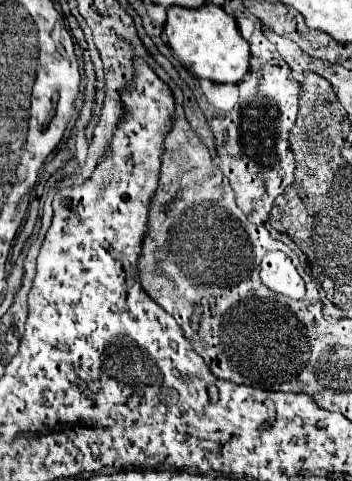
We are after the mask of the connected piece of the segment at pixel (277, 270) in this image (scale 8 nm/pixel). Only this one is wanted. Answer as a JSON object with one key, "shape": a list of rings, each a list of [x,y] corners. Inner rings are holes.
{"shape":[[[270,251],[264,255],[260,263],[260,281],[264,287],[288,297],[288,299],[304,299],[306,285],[292,265],[290,257],[282,251]]]}

